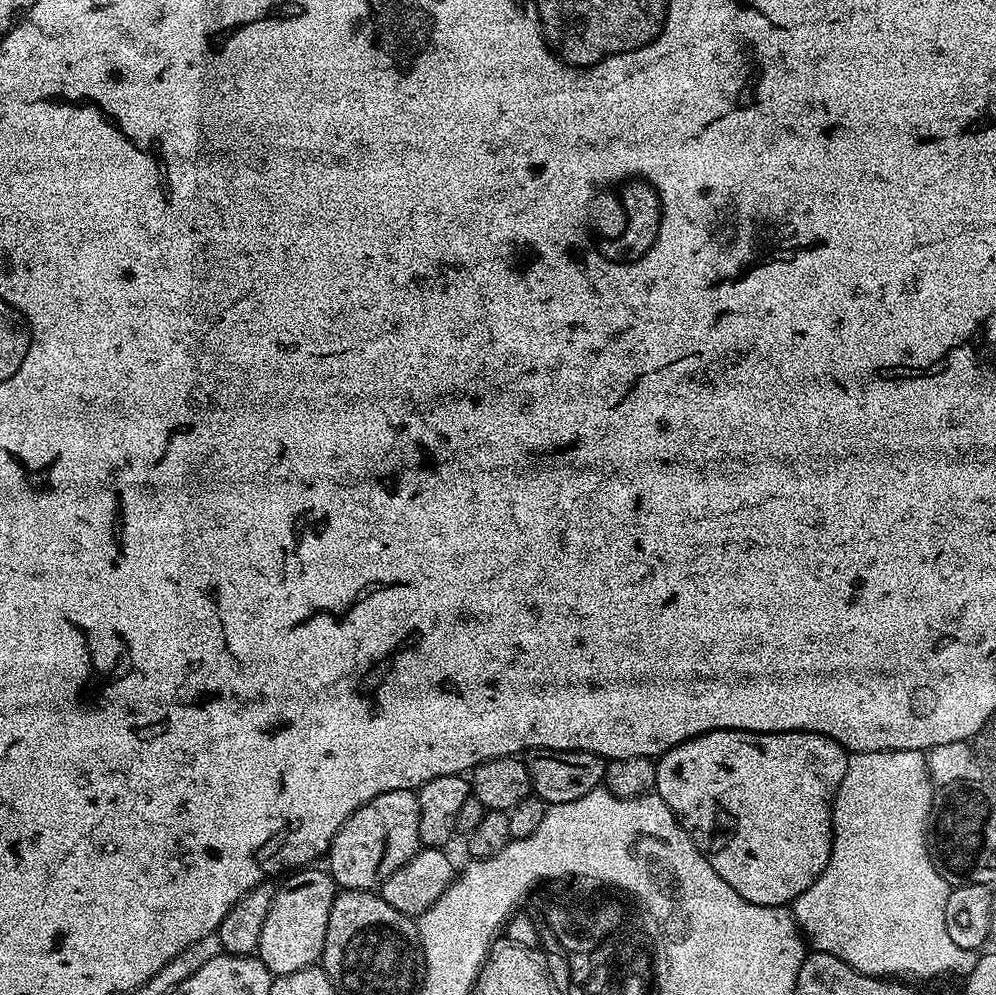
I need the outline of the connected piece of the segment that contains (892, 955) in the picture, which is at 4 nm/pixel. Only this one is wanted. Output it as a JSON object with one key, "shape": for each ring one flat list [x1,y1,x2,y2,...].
{"shape":[[898,750,897,752,858,752,849,755,846,774,836,792,835,800,832,801,832,853,826,862,826,870,822,870,817,880,790,905,790,911,796,918,796,927,815,951,842,958,842,962,846,962,865,976,912,978,908,976,944,976,947,972,953,972,954,975,960,976,959,978,966,978,971,974,977,957,959,948,946,931,946,902,950,885,944,881,942,874,938,874,932,856,928,852,928,816,932,813,933,795,934,783,929,776,928,758,924,752]]}

